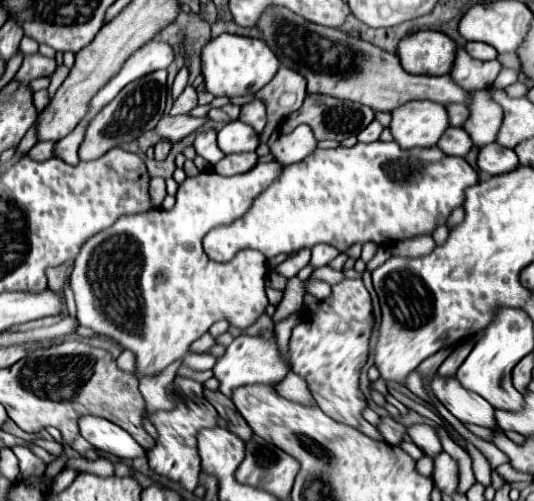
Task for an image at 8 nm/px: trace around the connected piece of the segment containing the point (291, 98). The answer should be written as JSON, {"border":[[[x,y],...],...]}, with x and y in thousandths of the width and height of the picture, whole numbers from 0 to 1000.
{"border":[[[526,130],[515,158],[507,158],[500,174],[485,178],[478,194],[500,214],[500,253],[489,265],[489,285],[500,285],[504,269],[522,253],[522,246],[564,214],[571,198],[571,158],[556,142]]]}

